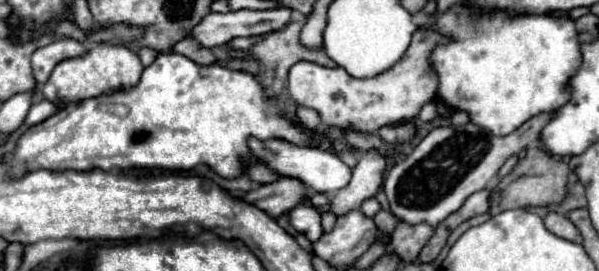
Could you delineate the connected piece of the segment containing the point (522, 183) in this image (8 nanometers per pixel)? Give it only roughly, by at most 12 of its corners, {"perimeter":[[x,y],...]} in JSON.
{"perimeter":[[528,148],[492,188],[490,212],[558,204],[570,168]]}

